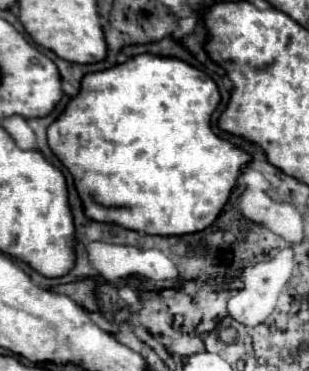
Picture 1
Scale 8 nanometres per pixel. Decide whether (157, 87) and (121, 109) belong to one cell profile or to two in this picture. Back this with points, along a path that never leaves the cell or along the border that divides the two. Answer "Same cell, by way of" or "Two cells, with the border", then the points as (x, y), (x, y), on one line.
Same cell, by way of (136, 80)

